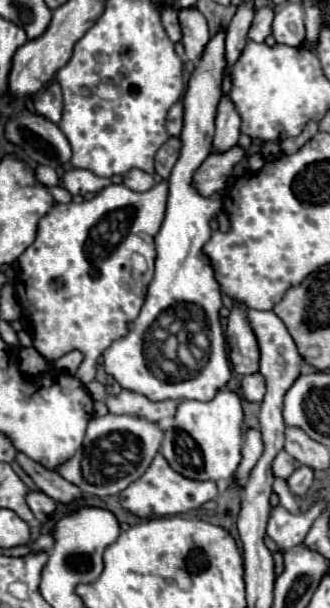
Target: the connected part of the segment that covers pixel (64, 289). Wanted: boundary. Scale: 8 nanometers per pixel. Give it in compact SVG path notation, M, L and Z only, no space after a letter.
M168 180L158 182L148 192L134 192L124 184L110 184L98 192L92 200L54 204L52 210L40 220L38 236L18 256L18 278L16 278L16 296L18 304L32 326L34 348L50 362L56 362L60 356L80 350L84 354L84 366L78 370L78 378L88 384L96 374L98 356L118 338L128 332L128 324L138 316L144 298L134 290L132 278L132 254L138 252L146 262L154 262L154 236L158 234L168 202Z

